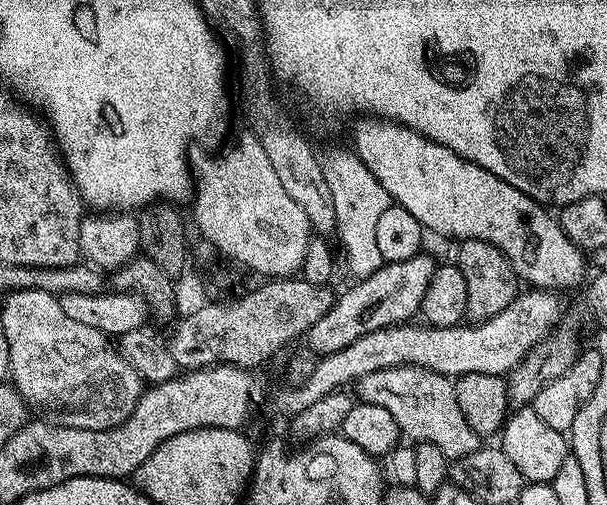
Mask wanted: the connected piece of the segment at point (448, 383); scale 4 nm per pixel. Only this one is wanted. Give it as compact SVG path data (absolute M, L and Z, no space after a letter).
M421 366L382 368L382 372L370 372L370 376L357 378L354 394L361 402L386 408L405 439L434 444L450 460L464 458L482 445L481 435L466 424L466 416L462 416L462 408L458 408L458 396L454 396L454 382L449 375Z

